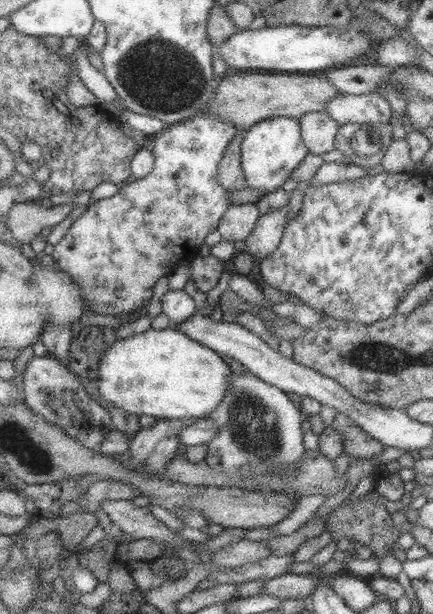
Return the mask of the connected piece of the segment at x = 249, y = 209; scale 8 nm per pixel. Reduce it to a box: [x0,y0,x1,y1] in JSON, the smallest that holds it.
[216,203,257,241]

